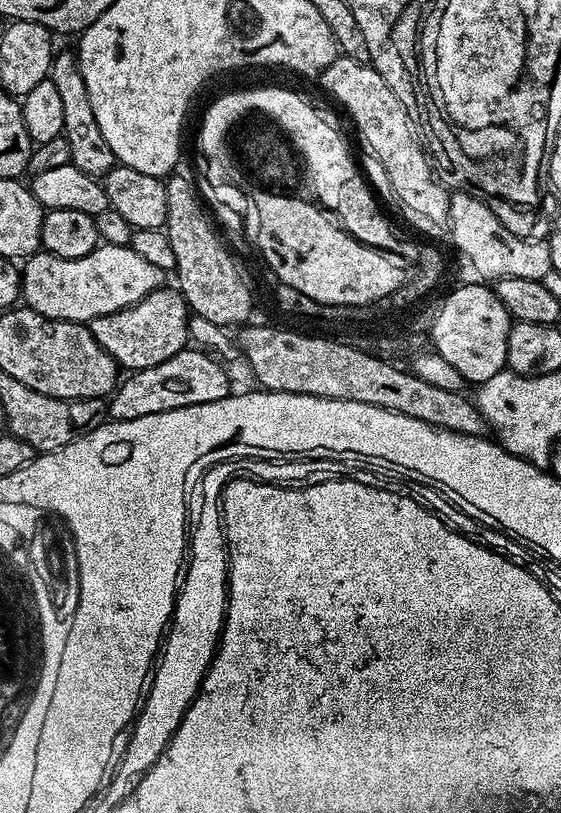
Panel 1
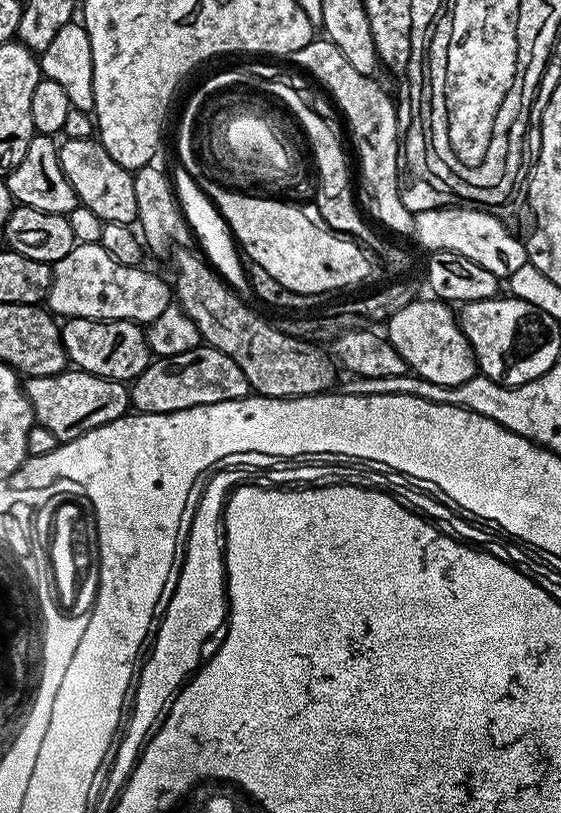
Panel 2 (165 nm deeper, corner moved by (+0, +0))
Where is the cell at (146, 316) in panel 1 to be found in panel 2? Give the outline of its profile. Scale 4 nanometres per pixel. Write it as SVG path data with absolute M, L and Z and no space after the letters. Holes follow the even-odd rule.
M65 319L60 324L60 341L69 361L79 371L98 374L102 378L131 382L137 380L154 359L148 348L145 329L133 320Z

